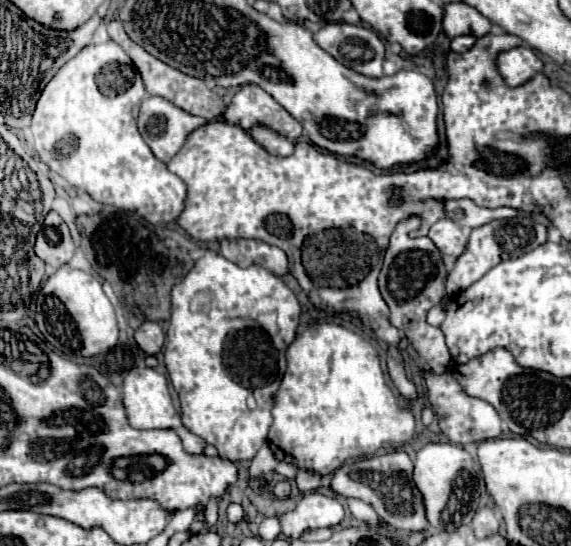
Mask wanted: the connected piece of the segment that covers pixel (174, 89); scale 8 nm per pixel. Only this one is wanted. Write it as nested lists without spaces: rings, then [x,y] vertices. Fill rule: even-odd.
[[[113,22],[113,36],[111,36],[111,38],[113,38],[113,40],[127,52],[127,56],[133,60],[133,64],[135,64],[135,68],[139,70],[139,74],[143,76],[145,88],[147,88],[147,92],[149,92],[151,96],[161,96],[161,98],[173,102],[175,106],[183,108],[185,112],[189,112],[189,114],[193,114],[193,116],[201,116],[201,118],[205,118],[205,120],[211,120],[213,116],[223,114],[225,104],[223,104],[223,100],[219,98],[219,94],[215,94],[213,90],[209,90],[203,80],[193,78],[193,76],[187,76],[187,74],[183,74],[183,72],[179,72],[179,70],[167,66],[167,64],[161,62],[159,58],[151,56],[145,48],[141,48],[141,46],[135,44],[135,42],[131,42],[131,38],[125,34],[121,22]]]

